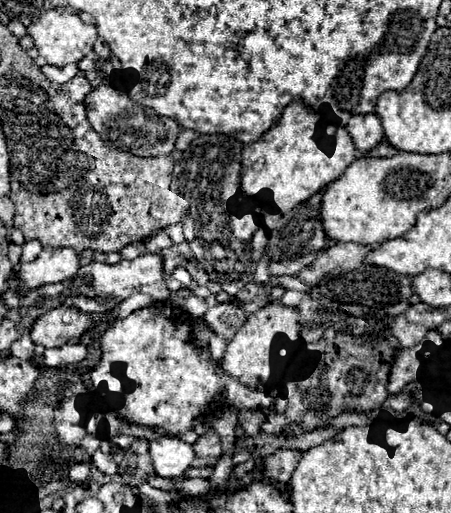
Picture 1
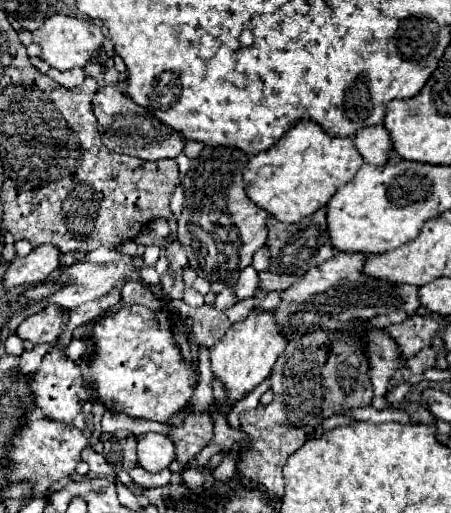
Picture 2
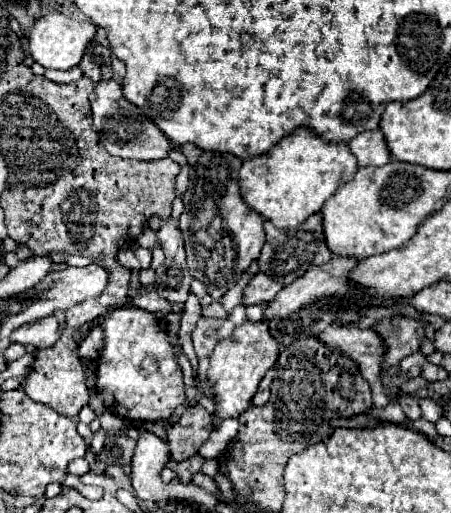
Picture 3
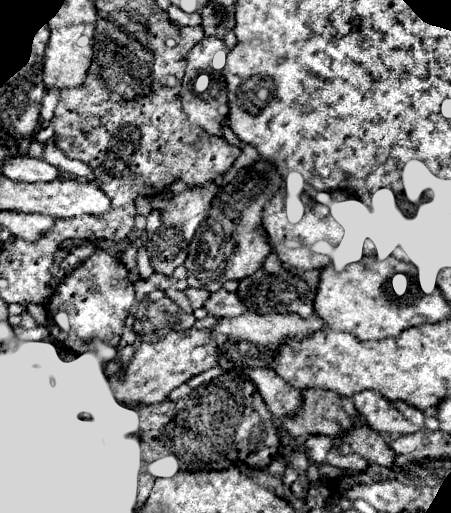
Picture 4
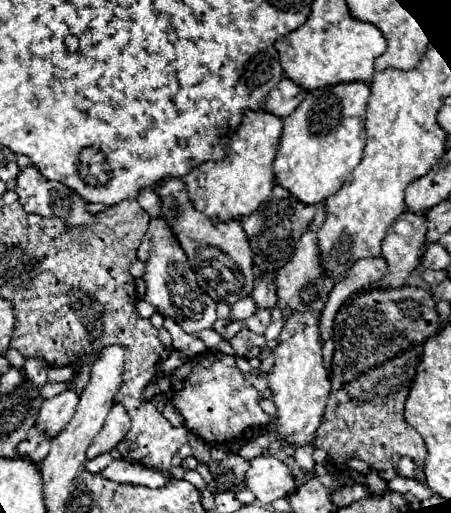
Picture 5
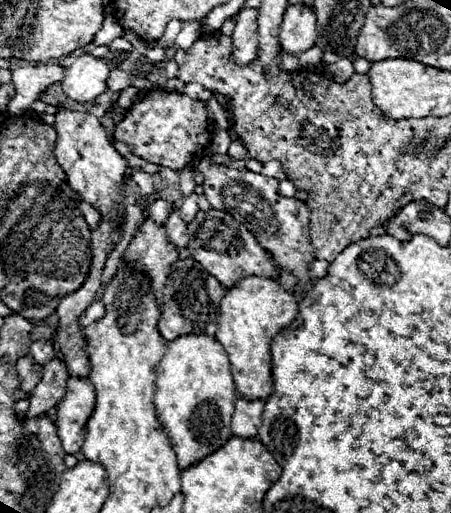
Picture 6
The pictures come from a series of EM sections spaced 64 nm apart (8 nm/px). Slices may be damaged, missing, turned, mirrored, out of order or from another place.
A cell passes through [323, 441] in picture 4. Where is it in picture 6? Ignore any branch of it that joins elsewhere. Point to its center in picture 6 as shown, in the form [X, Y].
[41, 351]

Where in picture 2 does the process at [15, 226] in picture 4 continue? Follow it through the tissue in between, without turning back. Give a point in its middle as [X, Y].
[44, 328]

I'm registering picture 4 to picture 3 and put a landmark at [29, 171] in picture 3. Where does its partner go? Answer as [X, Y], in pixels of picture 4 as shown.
[104, 80]

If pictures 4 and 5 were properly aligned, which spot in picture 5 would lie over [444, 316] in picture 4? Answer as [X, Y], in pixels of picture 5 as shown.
[371, 83]

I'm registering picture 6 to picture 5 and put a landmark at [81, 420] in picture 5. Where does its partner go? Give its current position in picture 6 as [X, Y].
[275, 44]

